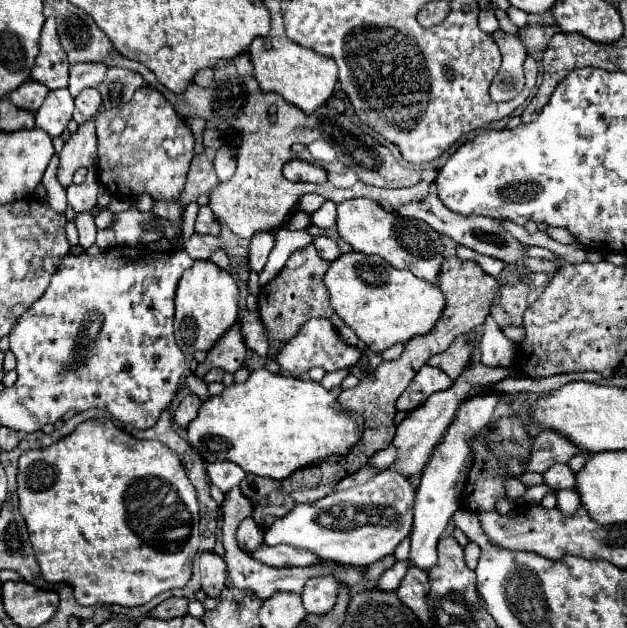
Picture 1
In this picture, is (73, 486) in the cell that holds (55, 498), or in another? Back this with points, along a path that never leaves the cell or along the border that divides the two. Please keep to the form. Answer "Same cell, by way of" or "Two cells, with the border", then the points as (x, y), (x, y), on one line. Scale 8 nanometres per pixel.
Same cell, by way of (76, 495)

